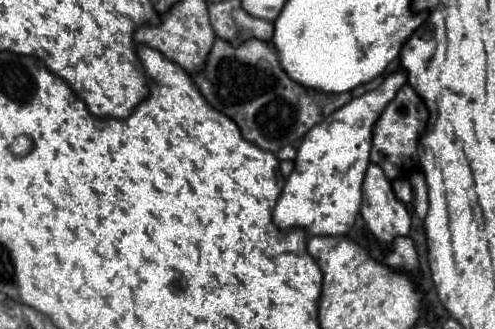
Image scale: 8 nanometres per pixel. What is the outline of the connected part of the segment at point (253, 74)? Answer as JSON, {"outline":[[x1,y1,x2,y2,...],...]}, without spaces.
{"outline":[[215,37,205,69,197,71,193,81,213,109,237,123,249,143,271,153,277,153,285,145,297,145,313,125,351,101,351,93,325,95,291,81,279,65,275,47,261,39,247,39,239,47,233,47,229,41]]}

